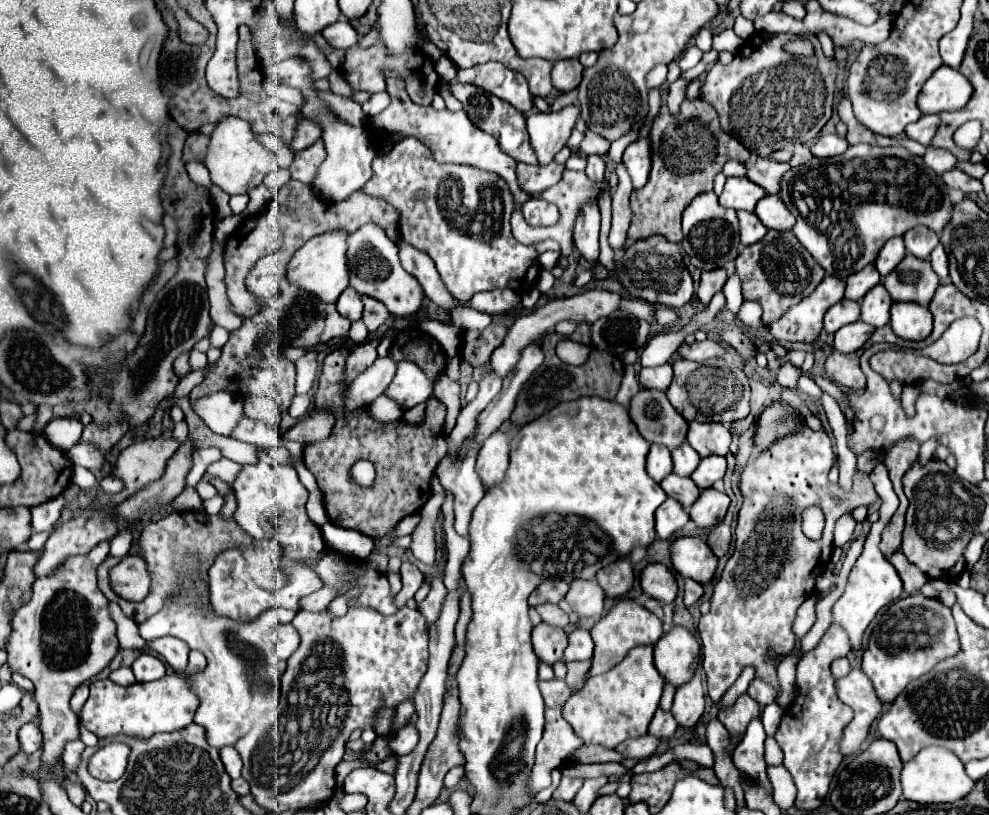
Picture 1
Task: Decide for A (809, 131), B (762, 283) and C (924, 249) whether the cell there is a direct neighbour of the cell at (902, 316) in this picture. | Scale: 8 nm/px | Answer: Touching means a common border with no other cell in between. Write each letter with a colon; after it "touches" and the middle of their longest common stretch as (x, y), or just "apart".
A: apart
B: apart
C: apart

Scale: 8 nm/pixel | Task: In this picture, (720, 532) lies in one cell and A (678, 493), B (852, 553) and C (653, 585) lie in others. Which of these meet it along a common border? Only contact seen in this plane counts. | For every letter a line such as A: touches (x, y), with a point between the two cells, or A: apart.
A: apart
B: apart
C: apart

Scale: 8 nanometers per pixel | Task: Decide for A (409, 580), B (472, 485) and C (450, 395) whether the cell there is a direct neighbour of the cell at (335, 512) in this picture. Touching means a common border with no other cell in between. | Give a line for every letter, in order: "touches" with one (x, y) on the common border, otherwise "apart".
A: apart
B: touches (438, 463)
C: touches (445, 414)

